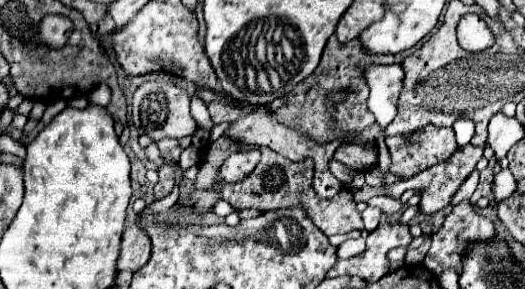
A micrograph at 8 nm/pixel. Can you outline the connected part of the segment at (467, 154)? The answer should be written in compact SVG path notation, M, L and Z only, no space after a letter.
M468 144L468 146L464 146L464 148L458 148L448 160L438 162L438 164L434 164L434 166L422 170L420 174L412 176L410 180L396 182L396 184L392 184L390 188L382 188L382 186L380 186L380 188L374 188L374 186L364 184L362 188L350 188L350 192L354 194L354 200L356 200L356 202L368 202L368 200L370 200L372 196L376 196L376 194L386 194L386 196L392 196L392 198L400 198L402 192L406 192L406 190L422 190L420 210L422 210L424 214L432 214L432 212L444 210L444 208L452 202L454 194L458 192L458 188L462 186L462 182L468 178L468 174L476 168L476 164L478 164L480 158L482 158L482 148L476 148L476 146Z

